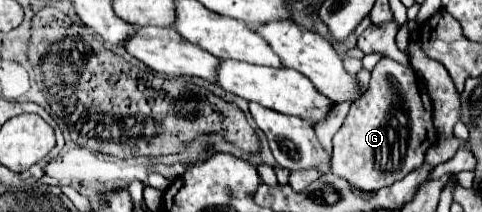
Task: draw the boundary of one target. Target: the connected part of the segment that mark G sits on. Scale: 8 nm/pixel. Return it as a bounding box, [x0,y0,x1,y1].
[333,57,437,191]

